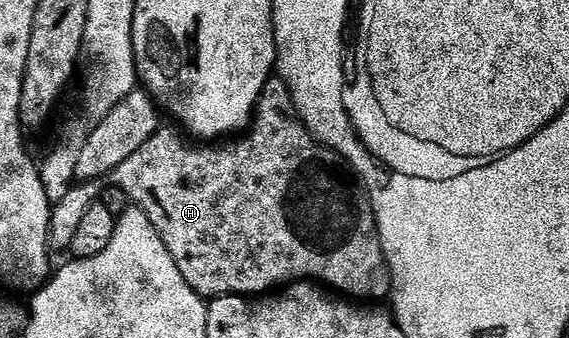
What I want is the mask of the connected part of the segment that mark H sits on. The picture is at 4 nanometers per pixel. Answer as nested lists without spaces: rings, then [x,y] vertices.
[[[272,77],[268,81],[259,97],[259,103],[255,106],[250,127],[242,137],[236,138],[226,145],[200,145],[188,138],[182,130],[171,127],[160,126],[159,130],[153,133],[153,137],[149,137],[149,141],[145,141],[145,145],[141,145],[141,149],[129,153],[129,157],[125,157],[125,161],[121,161],[121,165],[117,165],[117,169],[111,172],[109,179],[110,182],[115,182],[112,184],[118,190],[127,194],[128,200],[133,201],[134,206],[142,209],[145,217],[149,217],[149,221],[153,221],[153,229],[157,229],[161,241],[165,241],[165,249],[169,249],[169,257],[173,257],[173,261],[177,261],[177,269],[181,269],[181,277],[185,277],[187,284],[198,295],[202,295],[204,300],[217,299],[220,295],[259,297],[264,293],[271,293],[276,289],[283,289],[300,281],[314,281],[340,296],[350,297],[355,301],[379,301],[375,299],[386,300],[390,296],[391,271],[387,268],[387,258],[383,252],[383,246],[379,240],[379,230],[375,224],[375,211],[371,208],[367,192],[362,182],[357,181],[347,172],[349,167],[343,156],[338,155],[330,147],[323,146],[301,122],[283,79]]]

